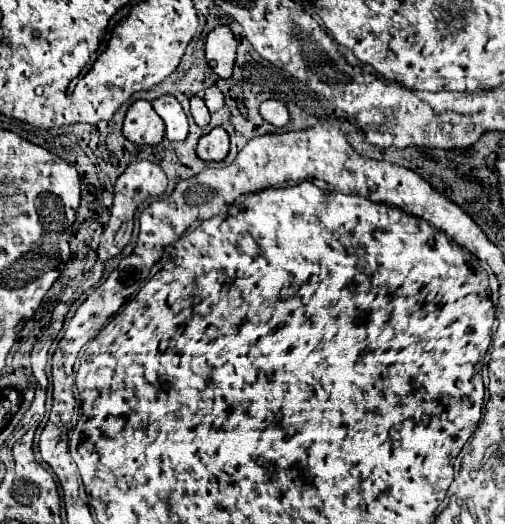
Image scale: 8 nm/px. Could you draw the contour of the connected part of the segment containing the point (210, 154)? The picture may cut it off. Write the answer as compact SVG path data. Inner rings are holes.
M222 127L212 129L198 141L198 157L204 161L224 161L230 149L230 137Z

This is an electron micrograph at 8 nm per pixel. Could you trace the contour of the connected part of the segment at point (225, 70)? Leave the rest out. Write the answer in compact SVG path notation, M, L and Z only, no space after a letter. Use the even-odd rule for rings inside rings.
M220 25L212 29L206 37L206 61L212 71L228 79L232 75L232 65L236 59L236 37L228 25Z

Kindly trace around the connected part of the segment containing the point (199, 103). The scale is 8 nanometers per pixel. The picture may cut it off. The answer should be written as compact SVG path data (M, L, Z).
M192 97L190 99L190 113L192 113L194 121L200 127L206 127L210 123L210 111L208 111L208 107L204 105L204 101L200 97Z

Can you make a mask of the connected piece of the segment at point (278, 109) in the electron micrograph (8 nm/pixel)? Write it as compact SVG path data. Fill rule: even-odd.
M274 99L264 101L260 105L260 113L262 113L262 119L274 127L284 127L288 123L288 109L280 101L274 101Z

